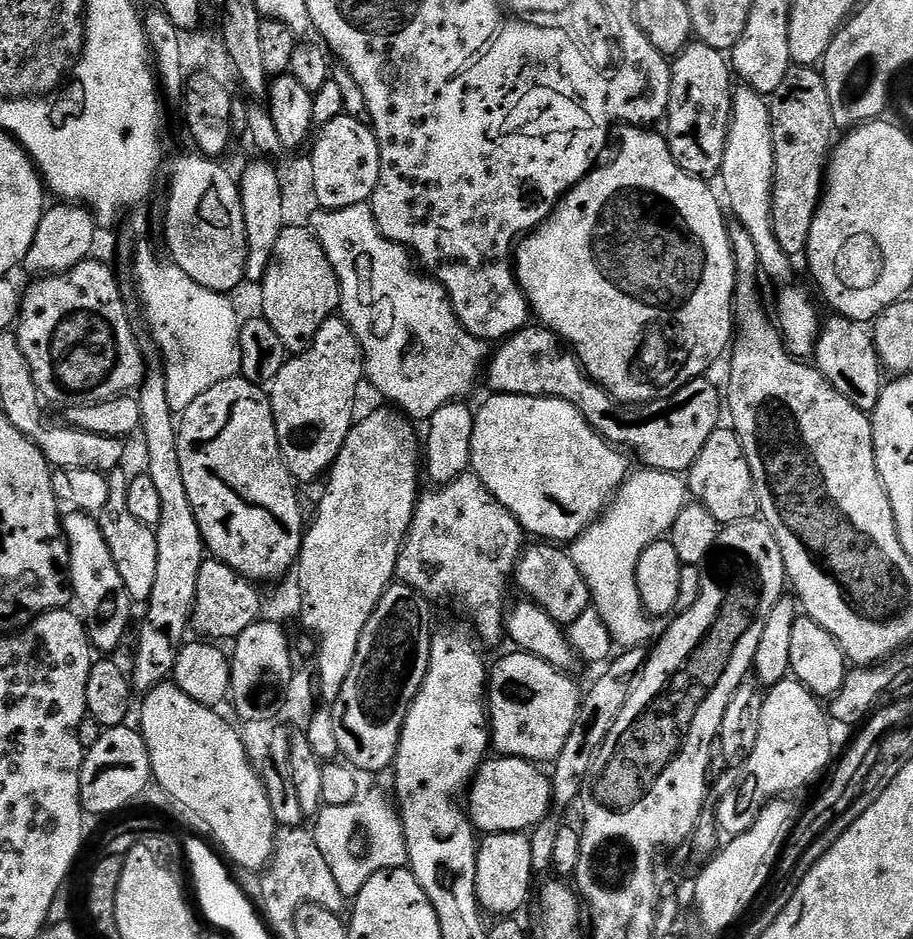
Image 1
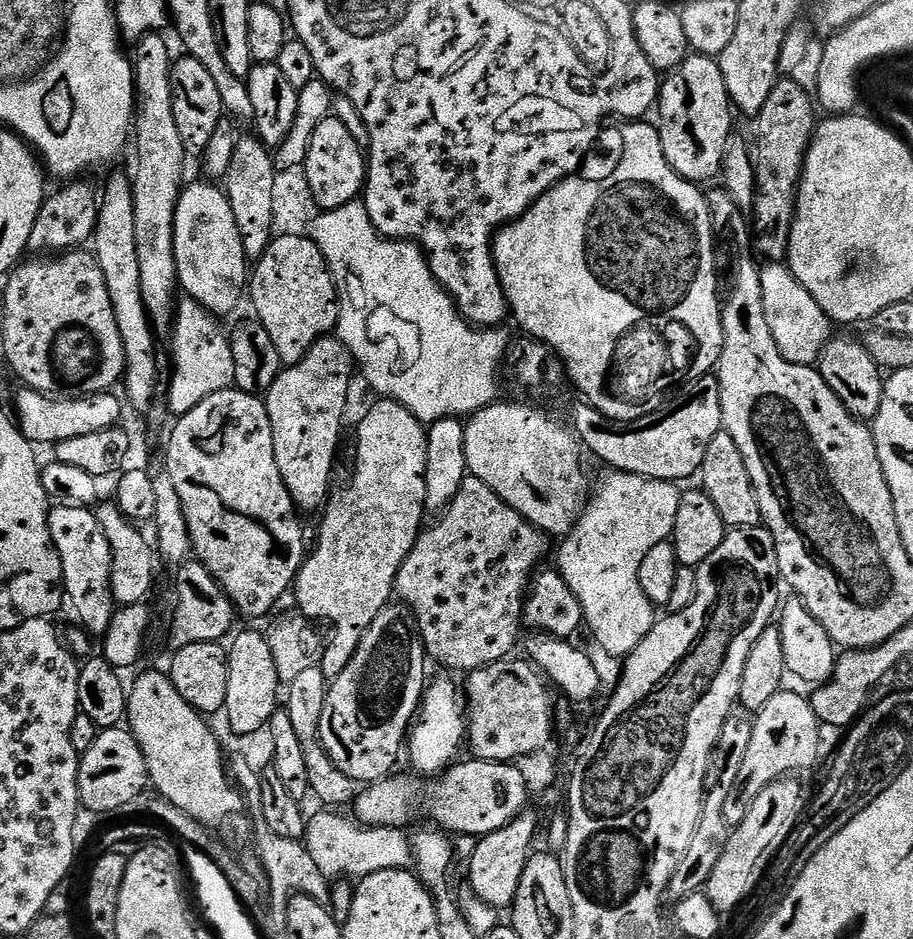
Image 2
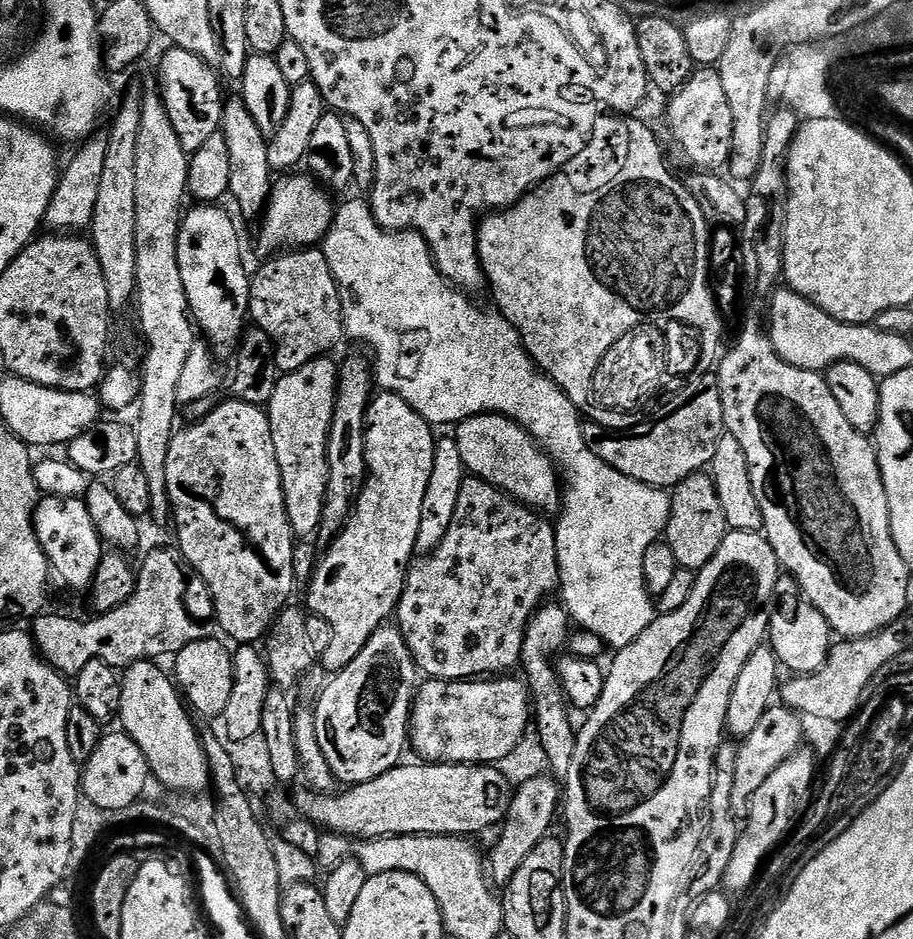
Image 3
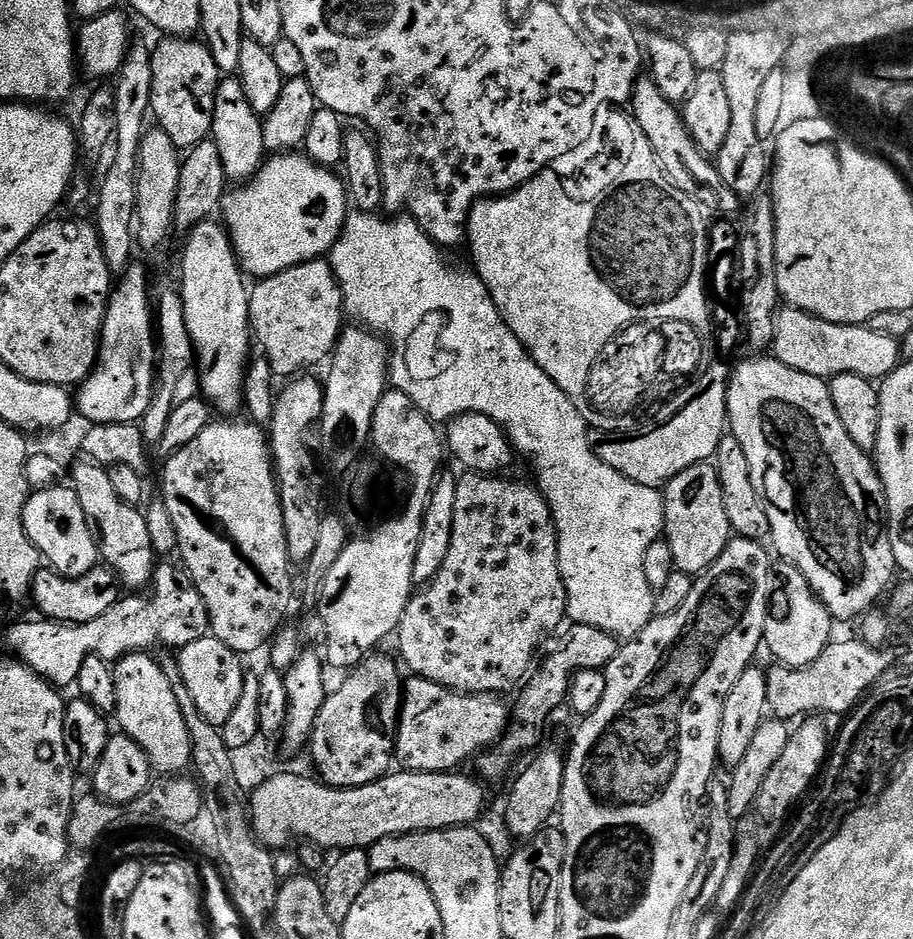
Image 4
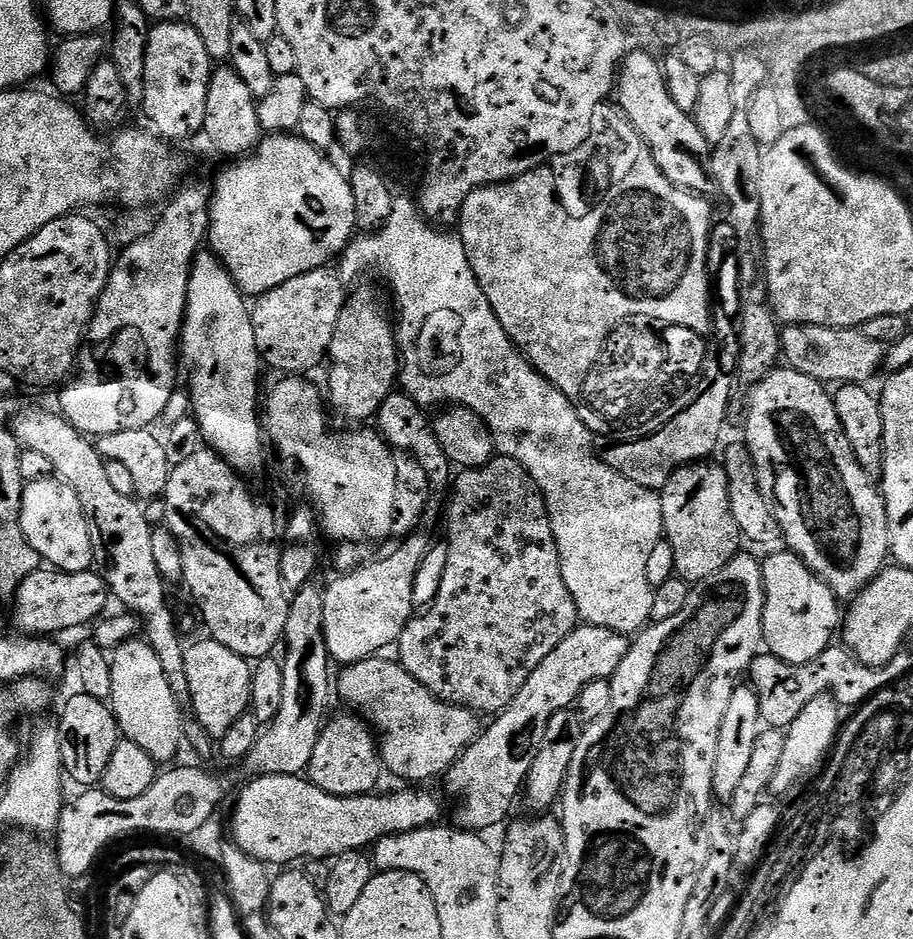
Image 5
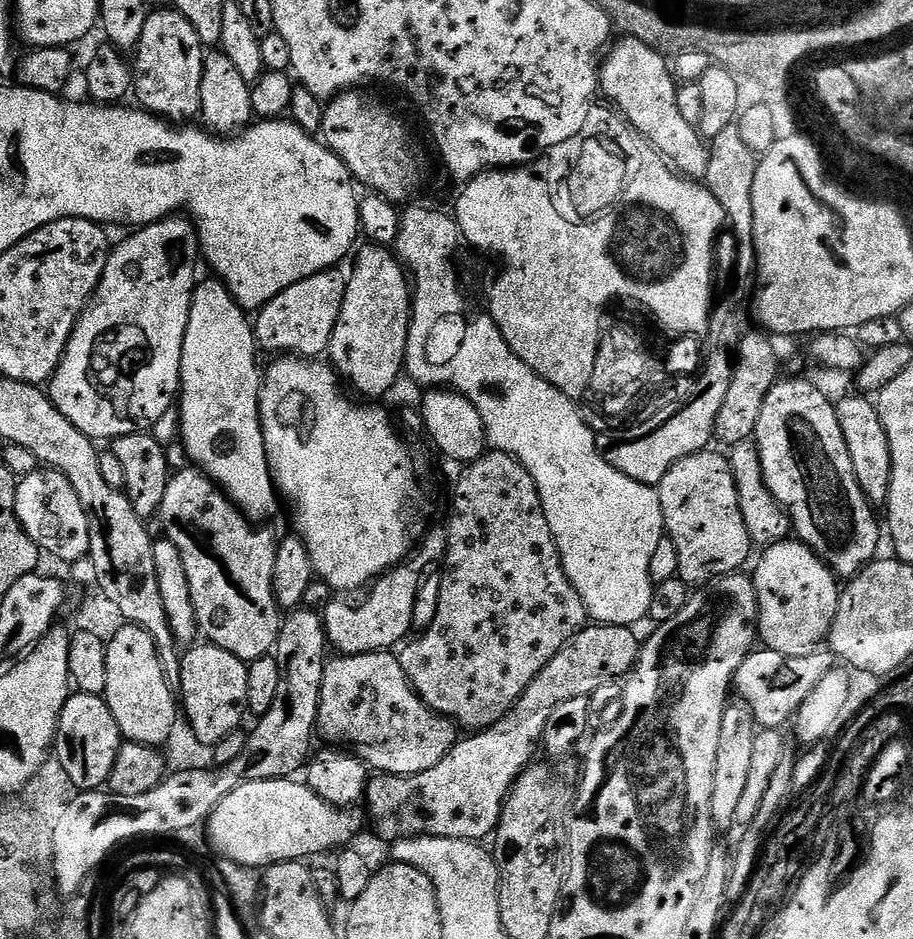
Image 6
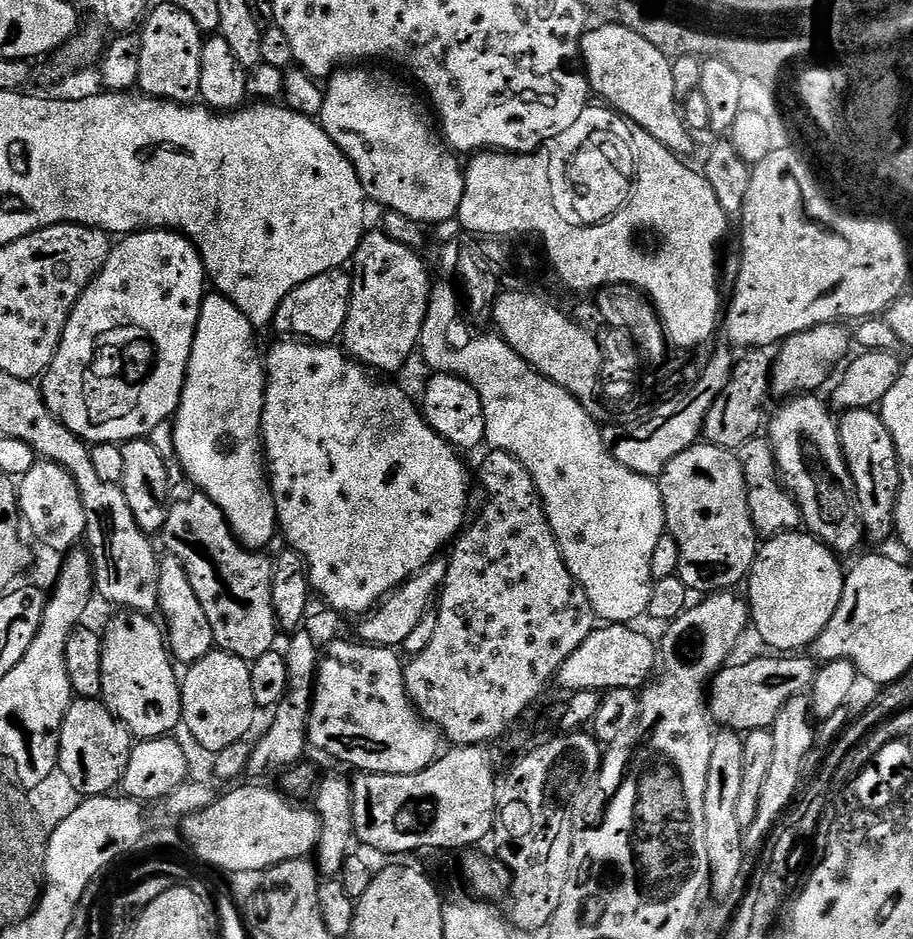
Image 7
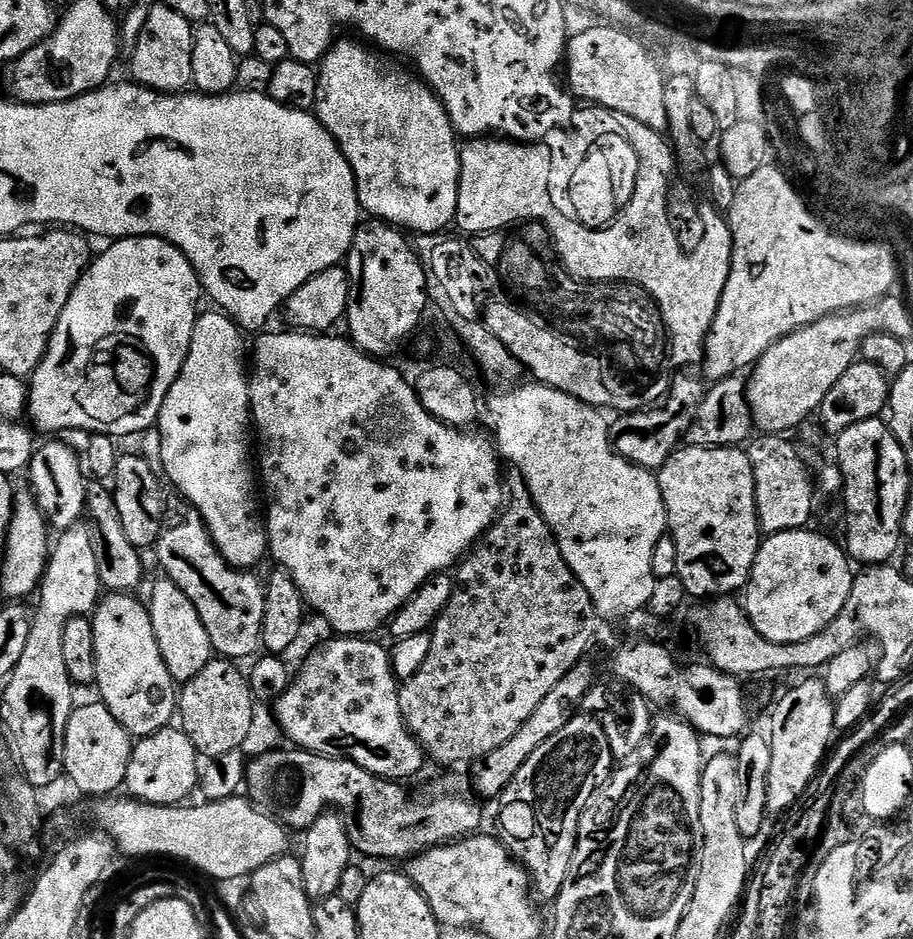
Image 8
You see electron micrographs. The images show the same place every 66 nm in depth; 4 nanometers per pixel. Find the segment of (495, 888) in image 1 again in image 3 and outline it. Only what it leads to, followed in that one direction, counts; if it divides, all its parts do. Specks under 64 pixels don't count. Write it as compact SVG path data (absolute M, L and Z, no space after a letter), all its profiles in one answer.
M545 774L532 778L513 791L508 813L504 815L499 829L500 837L497 838L492 853L487 853L486 856L486 871L493 885L507 886L510 878L518 874L518 866L522 866L526 854L530 854L530 850L534 850L534 846L538 846L538 842L545 840L551 833L548 831L551 830L552 823L558 820L562 808L562 788L555 783L559 784L551 775Z

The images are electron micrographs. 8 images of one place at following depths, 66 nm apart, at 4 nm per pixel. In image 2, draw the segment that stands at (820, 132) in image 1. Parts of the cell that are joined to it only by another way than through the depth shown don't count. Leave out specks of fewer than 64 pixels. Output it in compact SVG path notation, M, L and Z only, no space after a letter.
M793 78L781 79L766 100L766 106L758 113L760 120L756 124L756 148L754 147L754 163L756 165L756 202L750 212L754 217L754 248L761 252L768 262L784 262L788 258L790 230L796 221L796 194L800 186L800 176L804 173L804 156L812 144L812 135L816 132L818 115L812 109L813 97L809 89L803 88Z

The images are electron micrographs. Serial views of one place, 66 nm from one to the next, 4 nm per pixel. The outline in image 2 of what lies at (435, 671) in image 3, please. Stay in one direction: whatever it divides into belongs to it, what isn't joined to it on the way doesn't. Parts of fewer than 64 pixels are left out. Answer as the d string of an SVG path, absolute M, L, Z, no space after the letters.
M471 474L462 482L462 490L458 490L454 502L448 507L448 511L437 520L440 521L433 528L428 526L421 531L419 538L416 540L416 545L412 547L406 558L406 562L402 562L396 579L395 595L408 605L408 610L412 613L412 619L416 622L416 631L419 632L420 640L424 643L427 659L431 663L433 660L434 663L441 664L444 668L453 668L454 671L461 672L461 674L477 672L478 669L484 668L488 664L493 664L499 660L507 660L513 655L512 647L515 646L516 639L520 636L520 630L522 631L525 599L529 593L534 573L544 564L542 562L544 555L548 552L550 540L545 533L535 528L522 514L518 514L518 510L510 507L499 494L490 490L490 486L486 486L486 482L482 482L478 477Z

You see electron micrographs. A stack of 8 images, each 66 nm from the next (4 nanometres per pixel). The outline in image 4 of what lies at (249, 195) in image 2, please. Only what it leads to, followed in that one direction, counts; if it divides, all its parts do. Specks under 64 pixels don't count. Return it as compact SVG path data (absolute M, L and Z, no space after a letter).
M224 78L220 81L214 98L214 122L210 138L218 146L218 154L222 158L222 166L229 181L251 180L266 159L261 117L256 115L247 101L246 90L242 90L239 79Z

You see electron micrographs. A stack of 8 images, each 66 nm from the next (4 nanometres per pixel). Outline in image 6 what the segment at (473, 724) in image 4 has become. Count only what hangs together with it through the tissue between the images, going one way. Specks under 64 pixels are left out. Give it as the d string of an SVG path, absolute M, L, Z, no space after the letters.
M391 651L353 656L336 654L325 663L316 730L319 739L328 743L325 745L343 746L353 756L364 761L373 773L385 776L413 776L438 766L438 762L446 758L458 739L456 721L438 715L434 709L426 706L426 702L412 689L412 683L406 678L399 655Z

